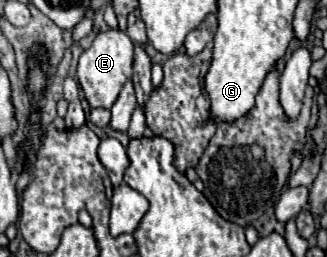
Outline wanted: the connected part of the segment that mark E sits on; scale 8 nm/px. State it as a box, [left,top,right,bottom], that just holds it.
[78,28,132,108]

